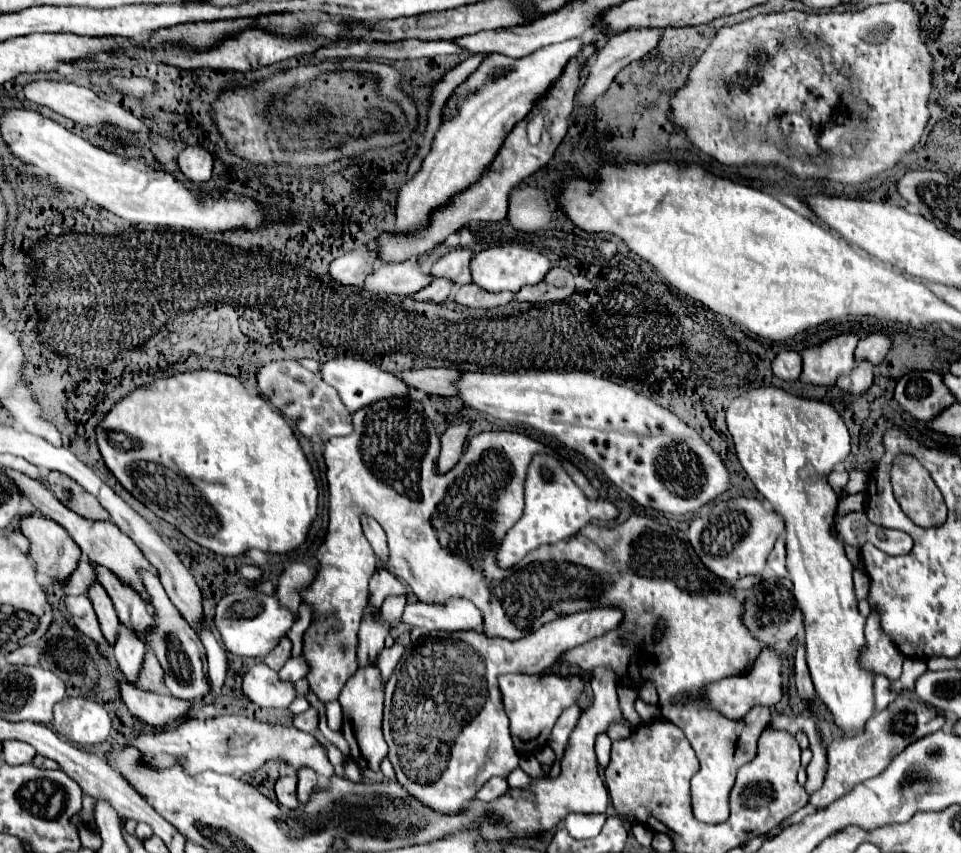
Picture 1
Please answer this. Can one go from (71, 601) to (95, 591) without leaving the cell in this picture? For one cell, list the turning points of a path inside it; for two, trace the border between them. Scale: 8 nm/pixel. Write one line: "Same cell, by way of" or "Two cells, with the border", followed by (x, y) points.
Two cells, with the border (87, 594), (98, 617), (102, 634), (104, 634), (111, 647)

